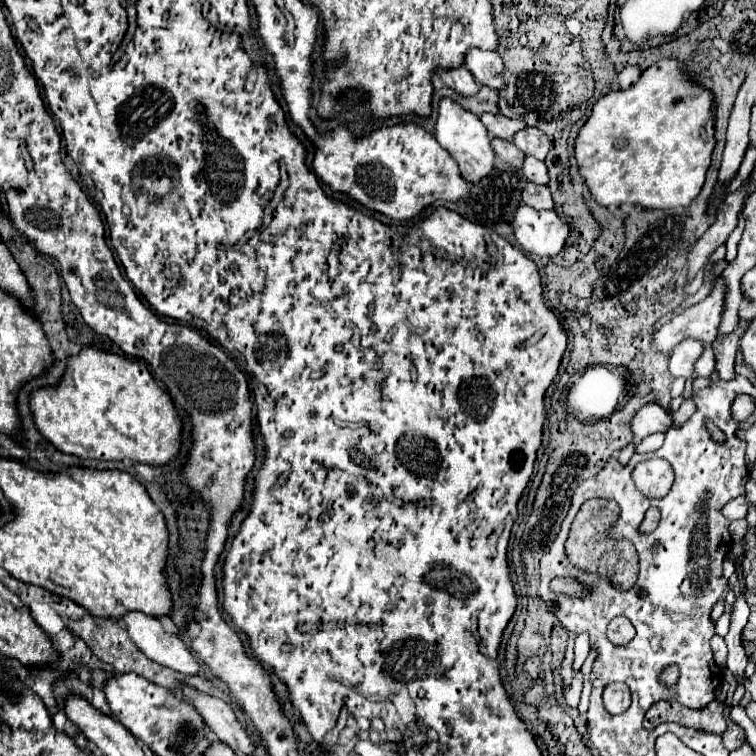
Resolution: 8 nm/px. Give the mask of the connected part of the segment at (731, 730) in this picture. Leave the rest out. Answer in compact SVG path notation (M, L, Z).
M725 703L725 721L727 721L727 731L723 733L723 741L725 741L725 747L727 747L729 751L733 751L733 749L737 749L737 747L743 745L743 741L745 741L745 731L743 731L743 729L741 729L733 719L731 719L729 711L731 711L731 705Z

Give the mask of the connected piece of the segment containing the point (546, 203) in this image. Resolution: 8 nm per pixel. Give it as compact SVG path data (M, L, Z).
M527 183L525 193L521 193L521 199L525 205L529 205L533 209L553 209L553 199L551 199L547 185Z

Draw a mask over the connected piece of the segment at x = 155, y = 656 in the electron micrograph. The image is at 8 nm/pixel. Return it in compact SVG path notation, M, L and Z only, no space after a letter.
M125 613L121 617L133 643L153 661L171 667L185 675L199 673L199 663L187 649L187 645L173 633L167 633L155 617L145 613Z

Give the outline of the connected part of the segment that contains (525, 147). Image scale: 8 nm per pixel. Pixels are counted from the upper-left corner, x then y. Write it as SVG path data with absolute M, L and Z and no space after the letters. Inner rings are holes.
M525 127L521 129L521 133L513 135L513 143L525 153L525 155L533 155L537 159L545 159L549 153L549 139L543 131L539 131L537 127Z

